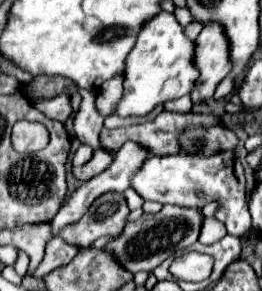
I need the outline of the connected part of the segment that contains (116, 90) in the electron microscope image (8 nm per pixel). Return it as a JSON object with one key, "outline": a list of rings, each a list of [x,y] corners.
{"outline":[[[114,74],[110,80],[104,82],[104,86],[100,86],[98,96],[96,96],[96,108],[102,116],[112,114],[112,106],[116,106],[116,102],[120,100],[122,94],[122,74]]]}

